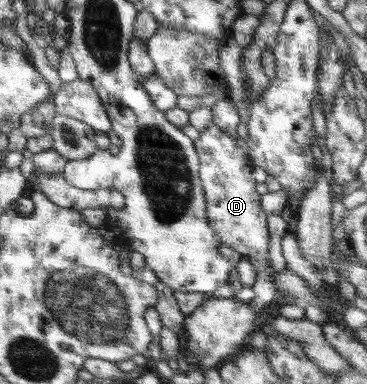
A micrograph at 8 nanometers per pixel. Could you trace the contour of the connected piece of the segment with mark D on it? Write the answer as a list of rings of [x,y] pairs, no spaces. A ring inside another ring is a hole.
[[[214,122],[210,123],[208,129],[202,131],[200,137],[197,140],[193,140],[193,143],[200,161],[199,177],[204,187],[209,227],[217,234],[222,244],[240,253],[242,258],[246,257],[254,266],[254,269],[256,269],[256,273],[258,273],[257,279],[252,286],[255,295],[249,303],[255,315],[259,318],[262,307],[277,298],[279,294],[274,286],[274,282],[272,282],[272,274],[270,274],[272,273],[270,261],[268,261],[270,233],[268,233],[266,222],[267,215],[260,204],[261,195],[255,191],[256,182],[252,178],[253,164],[244,149],[236,144],[237,139],[234,139],[232,136],[228,137],[228,134],[218,129]]]

